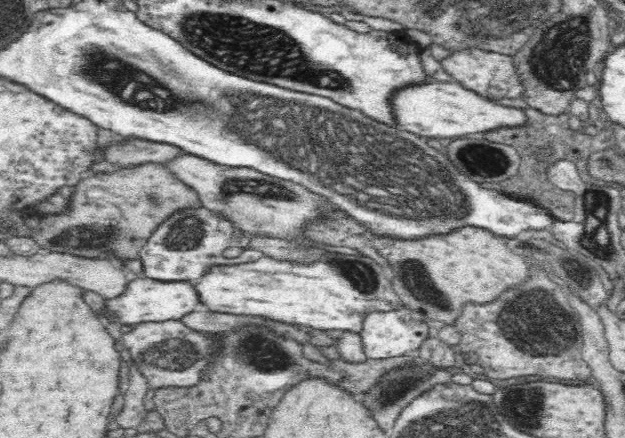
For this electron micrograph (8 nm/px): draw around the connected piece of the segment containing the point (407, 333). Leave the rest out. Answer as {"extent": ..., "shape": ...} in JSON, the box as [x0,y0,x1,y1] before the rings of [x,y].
{"extent":[360,308,429,359],"shape":[[[410,308],[389,312],[373,312],[364,318],[360,333],[364,353],[368,359],[389,359],[417,353],[418,348],[428,340],[429,326],[424,313]]]}

